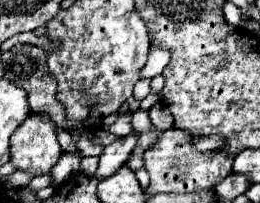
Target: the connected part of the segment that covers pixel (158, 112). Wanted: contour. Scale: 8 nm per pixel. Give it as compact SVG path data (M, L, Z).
M157 102L151 110L149 110L149 118L151 118L151 124L157 128L157 130L167 130L173 126L173 114L169 112L169 108L165 106L165 102Z

